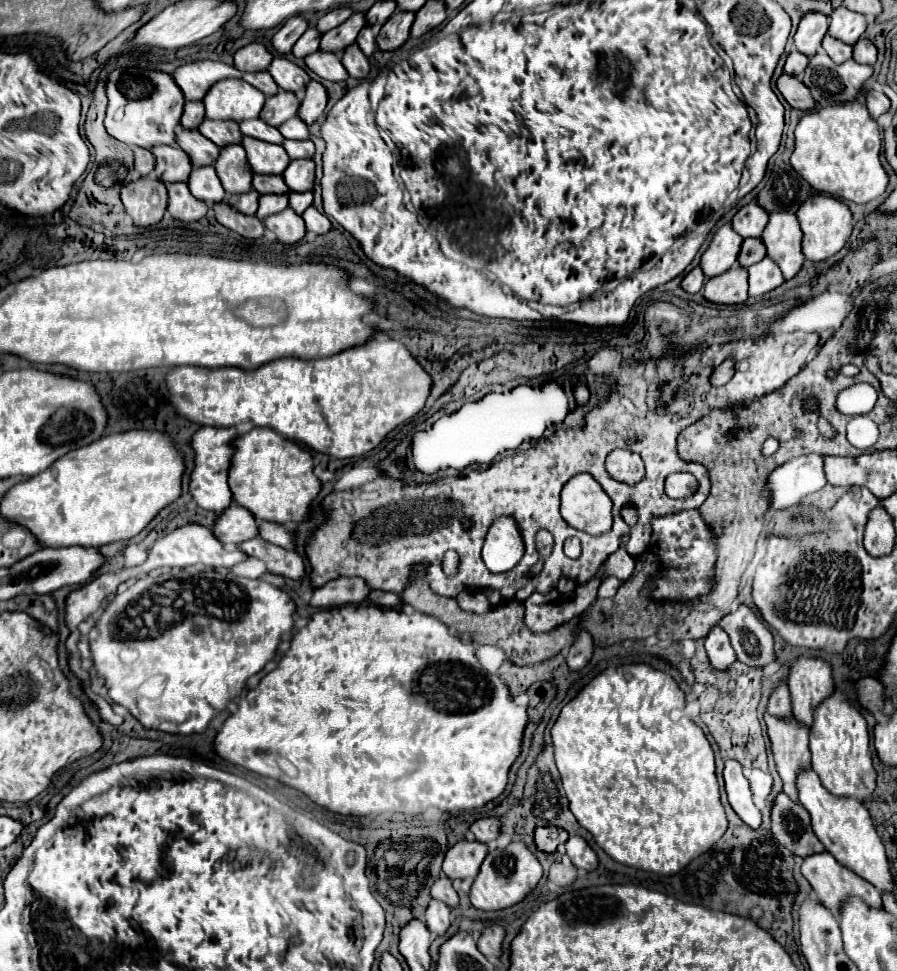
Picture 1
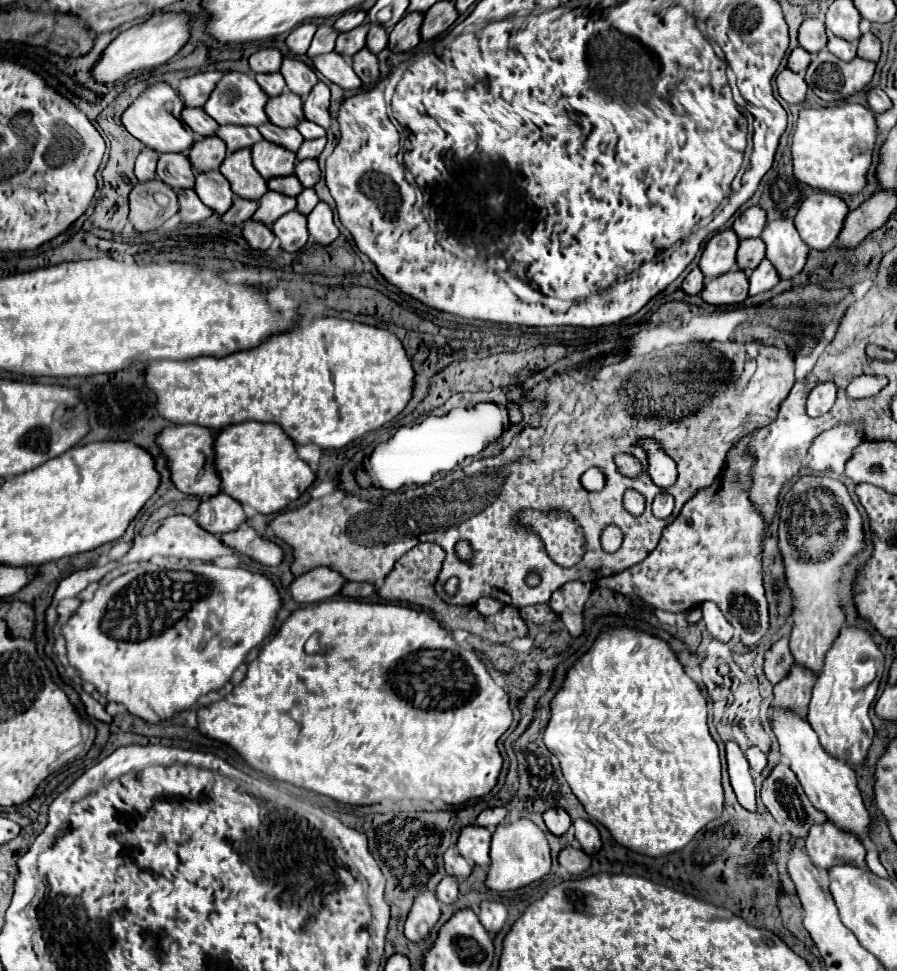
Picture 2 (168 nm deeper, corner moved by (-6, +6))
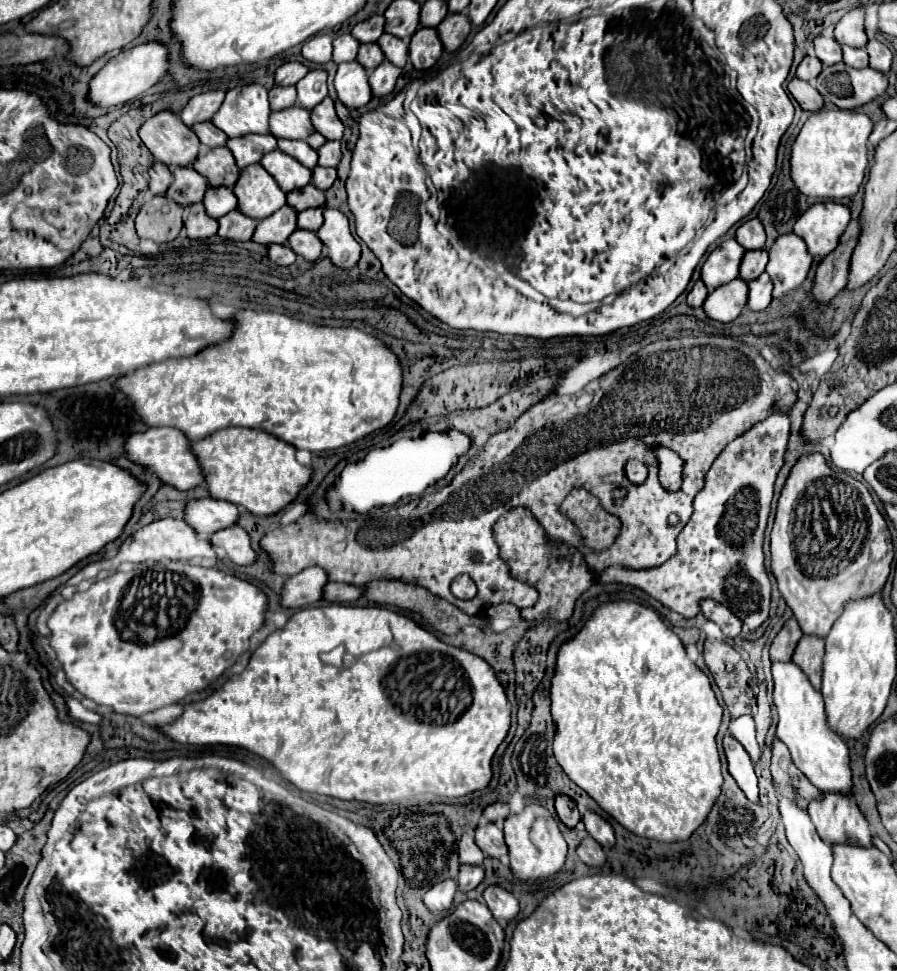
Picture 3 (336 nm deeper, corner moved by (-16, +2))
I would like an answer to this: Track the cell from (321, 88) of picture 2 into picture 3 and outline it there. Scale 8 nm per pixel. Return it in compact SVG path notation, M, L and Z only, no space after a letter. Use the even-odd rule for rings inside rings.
M324 98L316 108L312 108L312 124L316 132L322 132L328 140L340 140L344 134L344 124L336 116L332 98Z

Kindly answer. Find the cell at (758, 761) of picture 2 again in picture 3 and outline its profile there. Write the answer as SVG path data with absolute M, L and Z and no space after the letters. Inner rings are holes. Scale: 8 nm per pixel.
M740 716L730 722L730 734L746 748L752 762L758 762L762 758L762 746L756 742L756 730L752 716Z

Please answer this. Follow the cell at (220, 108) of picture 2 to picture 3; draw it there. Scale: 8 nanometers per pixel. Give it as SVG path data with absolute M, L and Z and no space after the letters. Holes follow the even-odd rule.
M254 82L228 90L212 122L230 138L252 132L268 134L268 114L268 90L262 84Z

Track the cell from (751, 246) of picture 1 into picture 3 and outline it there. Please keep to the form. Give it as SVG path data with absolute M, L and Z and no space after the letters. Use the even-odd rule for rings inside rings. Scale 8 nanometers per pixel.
M748 250L744 252L742 264L740 264L740 278L742 280L754 280L758 278L768 264L768 252L766 250Z

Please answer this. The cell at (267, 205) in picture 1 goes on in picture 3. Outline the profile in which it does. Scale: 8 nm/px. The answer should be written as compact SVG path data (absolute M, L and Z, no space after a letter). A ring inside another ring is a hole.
M288 204L282 206L272 216L258 222L252 240L258 244L264 244L264 246L268 246L272 242L286 244L288 236L296 230L296 216L298 216L298 212L292 206L288 206Z

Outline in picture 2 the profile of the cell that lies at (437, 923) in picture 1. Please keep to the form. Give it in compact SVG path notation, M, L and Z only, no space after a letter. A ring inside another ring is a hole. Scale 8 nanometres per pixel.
M444 876L436 888L436 896L442 904L452 904L458 900L458 886L460 880L456 876Z

